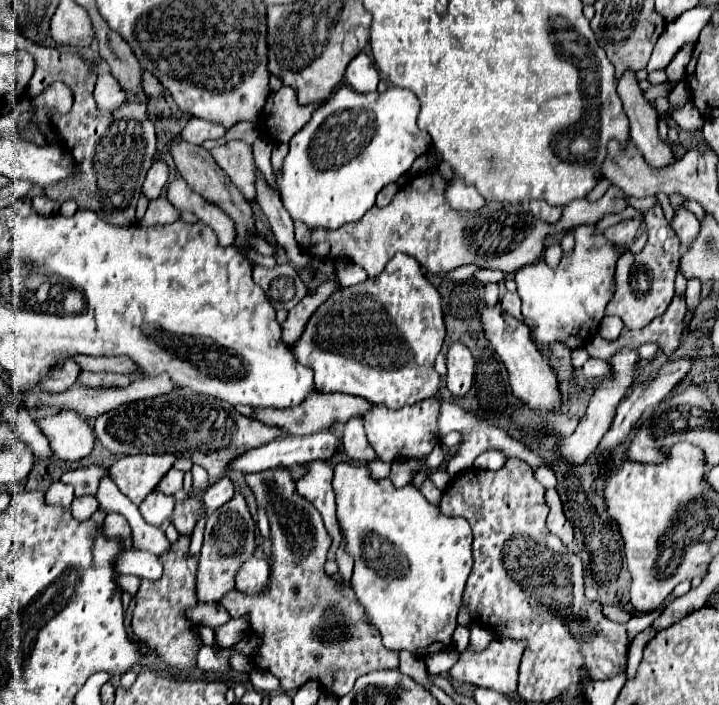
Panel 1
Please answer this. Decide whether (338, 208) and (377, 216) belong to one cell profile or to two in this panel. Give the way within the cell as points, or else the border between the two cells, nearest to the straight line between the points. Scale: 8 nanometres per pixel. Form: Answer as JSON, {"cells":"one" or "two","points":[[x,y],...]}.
{"cells":"two","points":[[340,228],[342,227],[342,225],[348,223],[355,223],[356,221],[362,219],[362,217],[368,212],[368,209],[371,209],[375,204]]}

